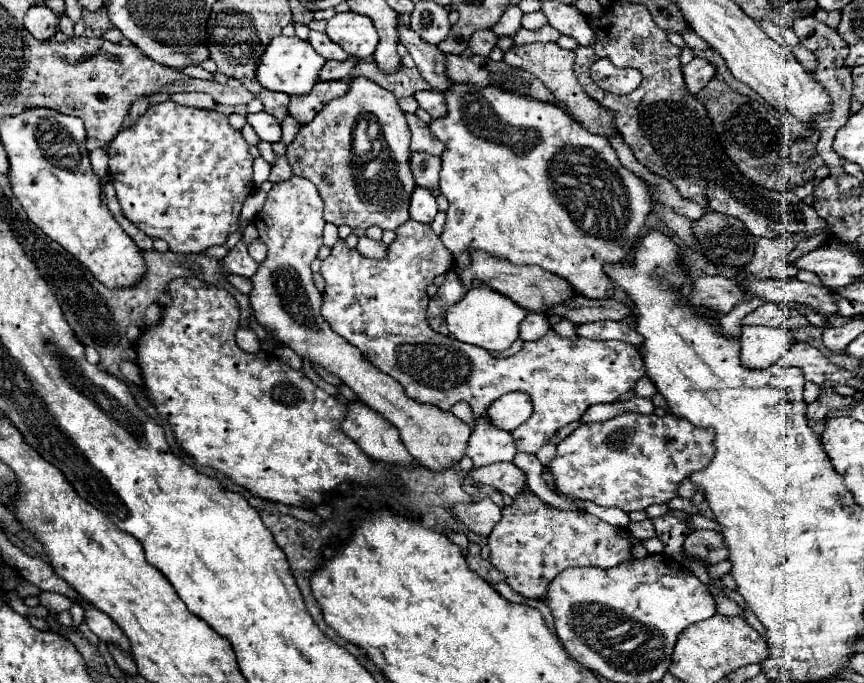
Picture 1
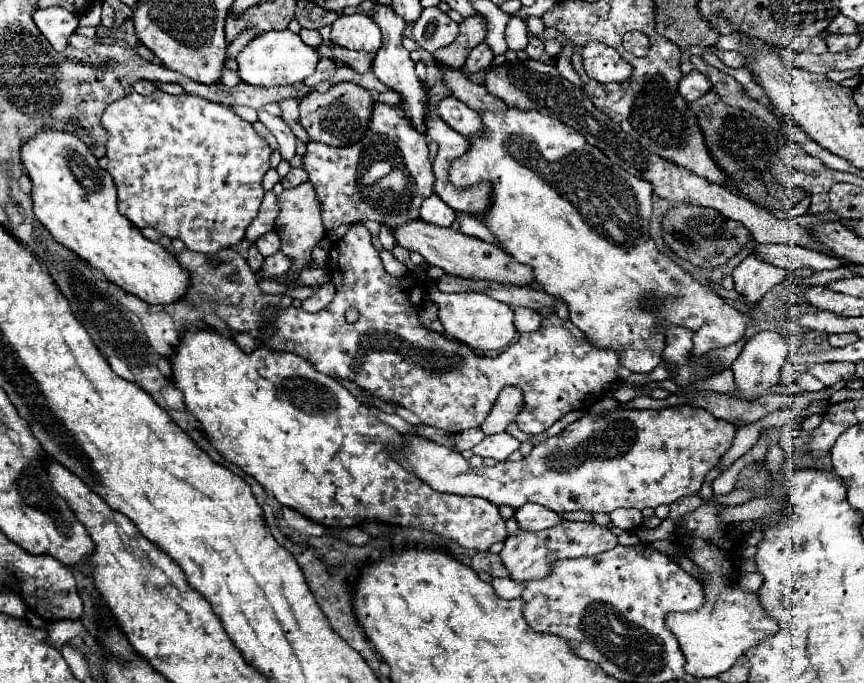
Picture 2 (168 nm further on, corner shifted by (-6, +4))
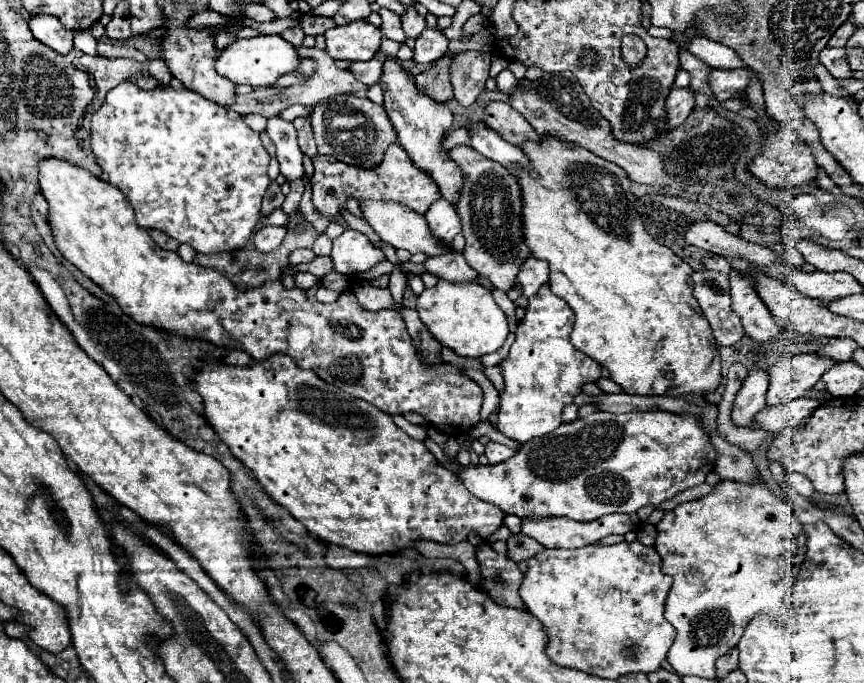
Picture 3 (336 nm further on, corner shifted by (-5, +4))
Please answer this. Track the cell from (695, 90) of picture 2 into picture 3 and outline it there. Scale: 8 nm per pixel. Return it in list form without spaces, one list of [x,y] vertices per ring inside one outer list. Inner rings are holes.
[[[691,86],[673,88],[667,100],[667,130],[673,130],[685,122],[695,106],[695,92]]]

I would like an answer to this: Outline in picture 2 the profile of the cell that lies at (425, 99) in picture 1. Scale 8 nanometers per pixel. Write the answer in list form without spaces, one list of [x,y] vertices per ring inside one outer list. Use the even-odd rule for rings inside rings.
[[[444,98],[438,104],[438,112],[450,128],[454,128],[456,132],[460,132],[466,138],[474,138],[474,136],[482,134],[482,130],[484,130],[484,124],[482,124],[478,112],[470,110],[458,98]]]

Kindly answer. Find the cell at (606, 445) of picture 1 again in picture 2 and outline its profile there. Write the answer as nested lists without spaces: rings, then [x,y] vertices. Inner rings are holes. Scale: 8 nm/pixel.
[[[670,406],[670,408],[662,408],[662,410],[612,410],[612,412],[606,412],[606,414],[588,414],[588,416],[582,416],[578,422],[570,424],[568,428],[564,428],[558,436],[550,436],[546,438],[544,442],[536,444],[532,448],[532,452],[520,460],[520,462],[510,462],[510,460],[504,460],[504,462],[498,462],[496,466],[470,466],[468,460],[462,458],[462,454],[454,448],[446,448],[446,446],[440,446],[436,442],[430,442],[426,438],[416,438],[416,436],[410,436],[410,446],[404,450],[404,458],[402,460],[402,452],[396,456],[396,460],[402,462],[402,466],[406,468],[414,468],[414,472],[420,476],[420,480],[424,480],[428,486],[432,486],[434,490],[438,492],[446,492],[446,494],[458,494],[458,496],[478,496],[478,498],[484,498],[484,500],[490,500],[492,504],[496,506],[510,506],[510,508],[520,508],[524,506],[526,502],[536,502],[536,504],[542,504],[554,512],[574,512],[574,510],[582,510],[582,512],[588,512],[588,514],[596,514],[596,512],[604,512],[604,514],[610,514],[614,512],[616,508],[636,508],[636,510],[644,510],[644,508],[656,508],[660,504],[672,504],[676,502],[678,498],[682,496],[690,496],[690,494],[698,494],[702,482],[704,482],[704,476],[718,464],[718,460],[726,454],[726,450],[732,446],[732,440],[734,440],[734,434],[736,434],[736,428],[734,424],[722,420],[722,418],[716,418],[712,416],[708,410],[704,408],[696,408],[696,406]]]

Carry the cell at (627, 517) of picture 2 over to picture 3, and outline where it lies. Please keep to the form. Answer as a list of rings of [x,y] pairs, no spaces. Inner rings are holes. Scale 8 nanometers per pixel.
[[[611,514],[611,516],[603,516],[603,518],[591,522],[578,522],[566,517],[535,518],[535,520],[523,518],[521,532],[535,538],[545,548],[579,548],[579,546],[592,545],[593,542],[597,542],[609,534],[637,532],[639,526],[641,526],[641,522],[639,522],[637,514]]]

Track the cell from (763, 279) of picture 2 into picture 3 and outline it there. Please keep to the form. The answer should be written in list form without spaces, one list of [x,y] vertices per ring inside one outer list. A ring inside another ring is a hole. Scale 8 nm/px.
[[[737,272],[731,276],[731,300],[731,308],[739,314],[747,336],[757,342],[769,342],[773,336],[781,334],[781,328],[755,292],[755,282],[749,276]]]

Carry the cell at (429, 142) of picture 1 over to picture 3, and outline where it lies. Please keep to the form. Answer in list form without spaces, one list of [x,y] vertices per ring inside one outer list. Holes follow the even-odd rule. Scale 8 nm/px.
[[[455,146],[449,150],[449,158],[463,172],[463,188],[455,204],[463,224],[463,236],[467,240],[463,256],[473,270],[491,280],[497,290],[507,292],[517,278],[519,266],[529,258],[529,248],[521,240],[521,190],[501,164],[481,156],[471,146]]]

